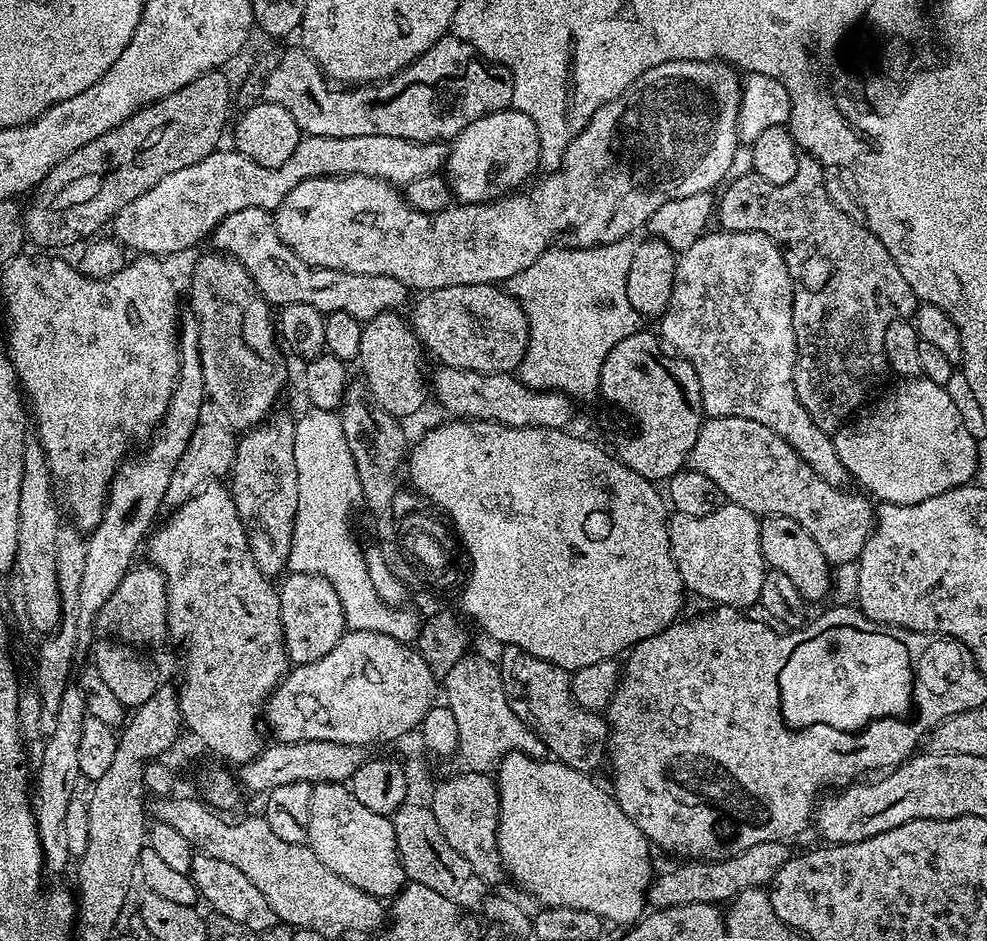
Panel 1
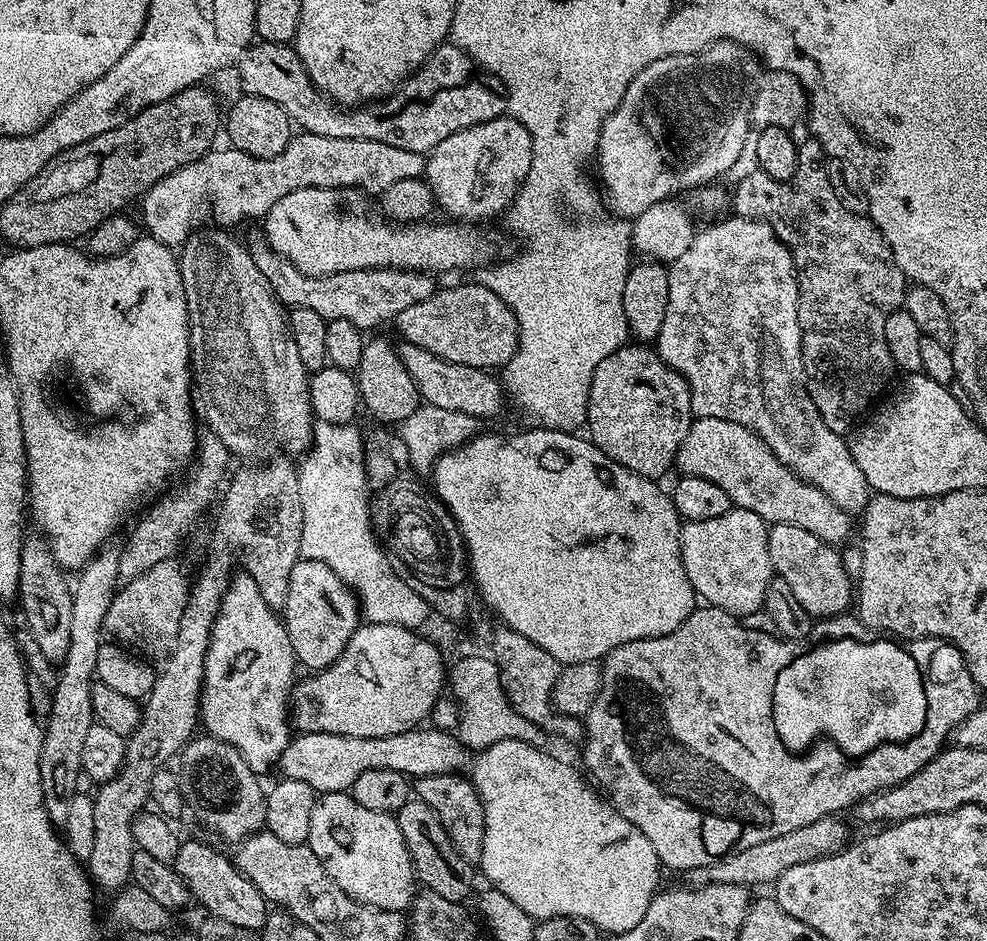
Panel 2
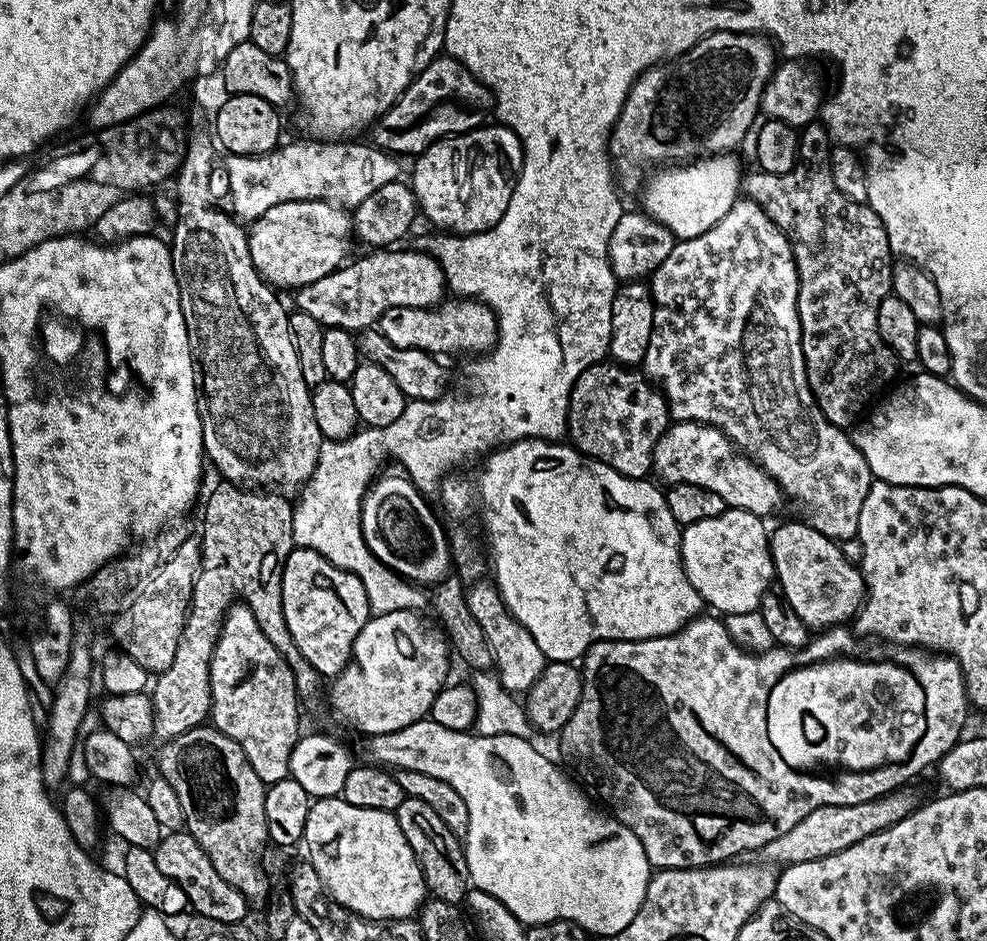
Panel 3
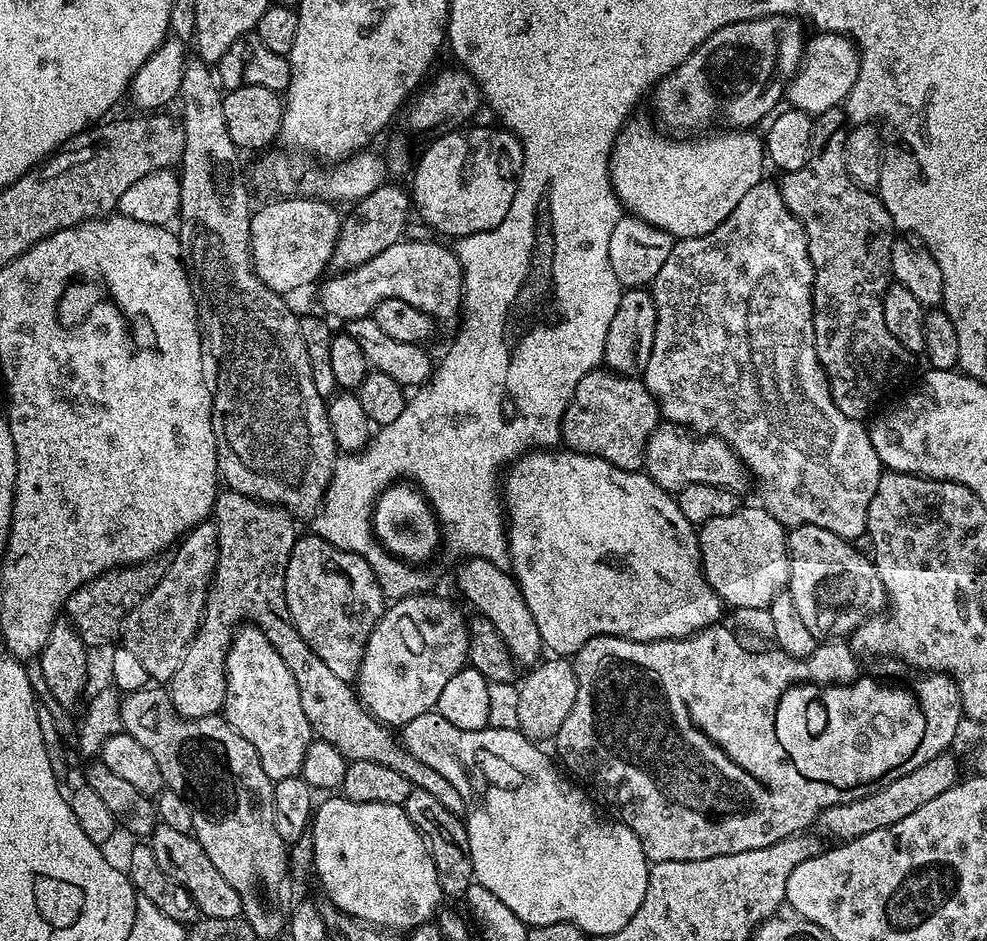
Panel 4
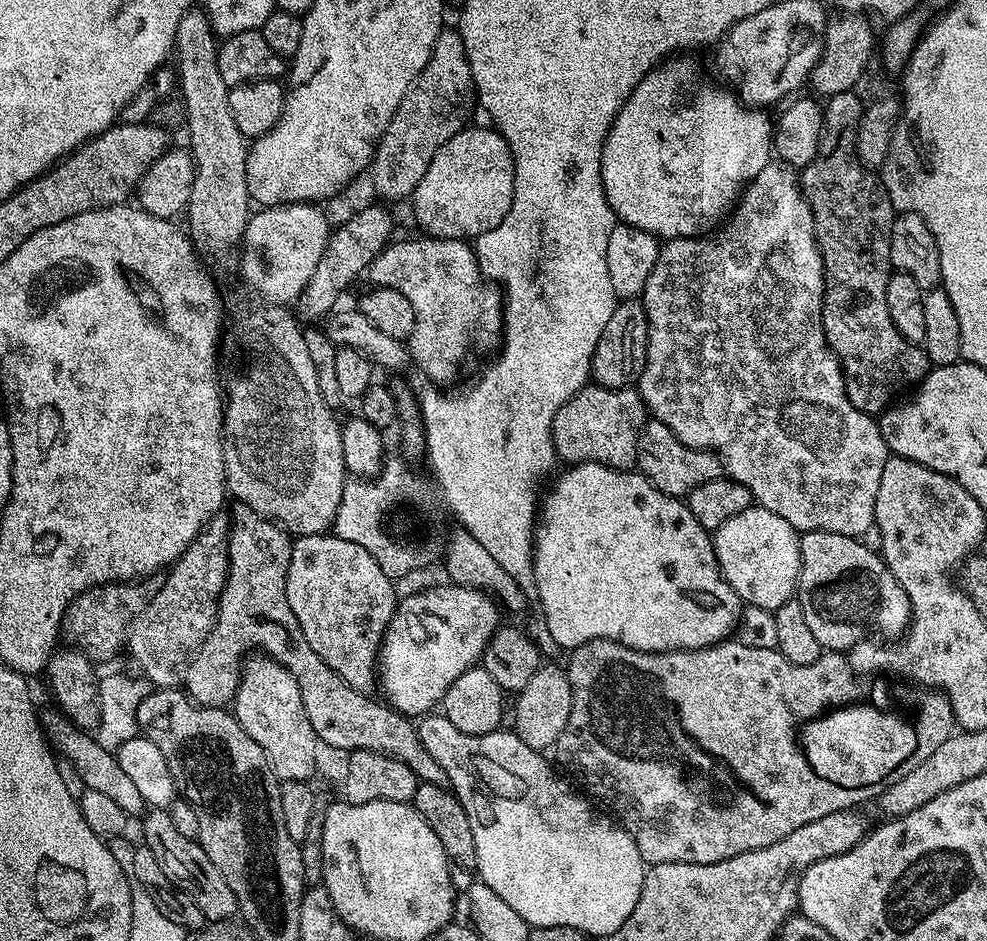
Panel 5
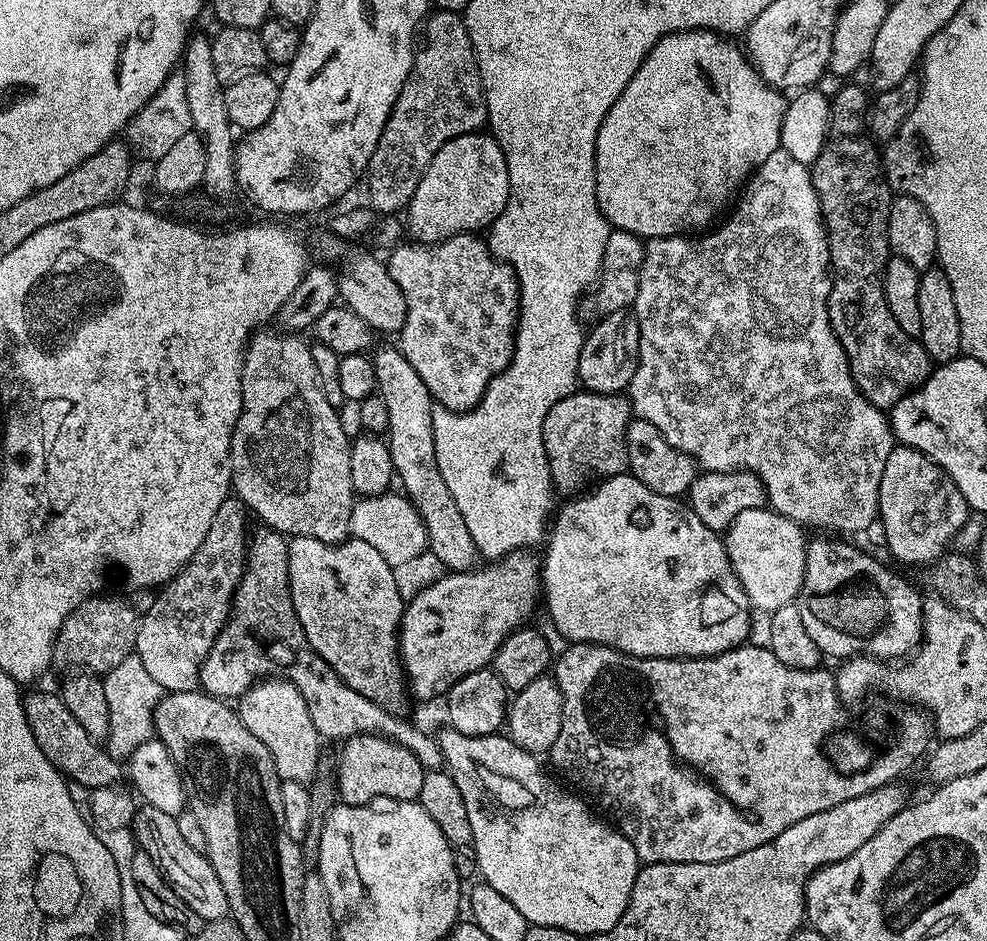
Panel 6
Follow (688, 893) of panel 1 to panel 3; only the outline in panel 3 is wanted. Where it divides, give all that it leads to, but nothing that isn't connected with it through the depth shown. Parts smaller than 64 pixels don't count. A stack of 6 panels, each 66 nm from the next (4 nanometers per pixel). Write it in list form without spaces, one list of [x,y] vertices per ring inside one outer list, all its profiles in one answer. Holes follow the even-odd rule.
[[[908,791],[888,792],[870,802],[858,802],[854,806],[818,806],[818,810],[810,810],[810,814],[806,814],[798,826],[786,830],[786,834],[774,838],[774,842],[766,842],[766,846],[758,849],[759,859],[773,866],[787,866],[838,854],[854,846],[854,842],[862,842],[862,838],[870,838],[870,834],[878,834],[909,816],[918,807],[918,799]]]

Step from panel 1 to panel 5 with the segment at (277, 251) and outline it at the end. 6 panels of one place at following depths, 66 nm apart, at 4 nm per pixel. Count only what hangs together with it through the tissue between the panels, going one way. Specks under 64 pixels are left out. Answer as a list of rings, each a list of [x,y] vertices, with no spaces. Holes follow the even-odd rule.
[[[423,238],[424,240],[400,240],[389,243],[388,247],[382,249],[378,254],[378,258],[374,258],[374,262],[368,267],[367,279],[372,279],[371,283],[376,286],[391,286],[394,290],[398,290],[398,294],[405,296],[410,301],[410,306],[414,306],[414,330],[412,335],[408,337],[406,343],[410,353],[410,360],[413,365],[420,367],[422,375],[436,386],[448,386],[452,379],[460,372],[460,363],[468,356],[472,344],[477,344],[480,348],[495,349],[501,343],[502,333],[504,330],[504,298],[501,289],[495,283],[485,280],[480,273],[480,267],[476,261],[476,254],[471,243],[463,240],[437,240],[435,238]]]

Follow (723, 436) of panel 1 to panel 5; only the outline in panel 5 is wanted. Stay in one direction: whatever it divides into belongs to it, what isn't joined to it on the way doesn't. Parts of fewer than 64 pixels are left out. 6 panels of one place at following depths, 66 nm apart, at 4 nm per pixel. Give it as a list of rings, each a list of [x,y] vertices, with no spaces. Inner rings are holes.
[[[649,419],[640,432],[636,447],[636,468],[652,481],[659,492],[677,498],[687,497],[698,486],[721,479],[720,457],[704,448],[691,448],[673,434],[662,422]]]

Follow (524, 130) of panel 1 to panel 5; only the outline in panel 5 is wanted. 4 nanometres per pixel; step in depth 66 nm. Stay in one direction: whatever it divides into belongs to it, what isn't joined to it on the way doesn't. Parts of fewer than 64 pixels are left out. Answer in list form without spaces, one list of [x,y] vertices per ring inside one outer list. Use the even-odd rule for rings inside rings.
[[[466,126],[458,134],[454,134],[434,154],[430,166],[426,166],[426,174],[422,174],[422,182],[412,191],[410,203],[416,220],[425,228],[429,237],[437,240],[471,241],[477,236],[486,234],[486,230],[494,230],[512,205],[514,198],[514,158],[510,146],[495,127],[472,128]]]

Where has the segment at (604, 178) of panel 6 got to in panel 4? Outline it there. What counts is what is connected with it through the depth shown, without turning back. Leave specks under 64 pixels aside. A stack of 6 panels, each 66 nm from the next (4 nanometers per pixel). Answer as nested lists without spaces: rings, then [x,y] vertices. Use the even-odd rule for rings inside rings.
[[[629,119],[621,128],[612,148],[608,172],[612,176],[617,198],[631,215],[666,230],[673,238],[710,234],[765,175],[765,141],[760,136],[756,137],[752,130],[720,130],[715,134],[700,134],[695,138],[669,138],[663,131],[656,132],[657,125],[649,120]]]

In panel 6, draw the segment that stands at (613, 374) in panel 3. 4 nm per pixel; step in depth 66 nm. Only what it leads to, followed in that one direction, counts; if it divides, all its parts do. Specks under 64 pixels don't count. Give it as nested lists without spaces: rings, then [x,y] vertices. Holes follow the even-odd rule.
[[[577,390],[554,402],[546,414],[546,422],[542,422],[542,442],[553,489],[557,493],[576,494],[587,480],[625,475],[629,471],[628,422],[633,416],[632,405],[624,394],[607,396]]]

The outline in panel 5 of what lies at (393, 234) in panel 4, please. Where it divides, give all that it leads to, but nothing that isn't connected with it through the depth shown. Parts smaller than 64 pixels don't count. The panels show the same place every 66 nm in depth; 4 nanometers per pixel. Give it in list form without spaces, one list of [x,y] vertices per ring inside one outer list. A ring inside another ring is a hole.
[[[375,203],[369,208],[362,209],[361,212],[354,213],[337,232],[335,229],[329,235],[326,250],[322,258],[318,258],[318,266],[314,266],[314,274],[310,274],[310,282],[306,282],[302,294],[294,302],[295,315],[301,321],[323,321],[341,303],[340,295],[359,276],[363,277],[374,262],[374,258],[378,258],[380,251],[388,247],[393,239],[392,216],[384,209],[387,207],[383,203]]]

